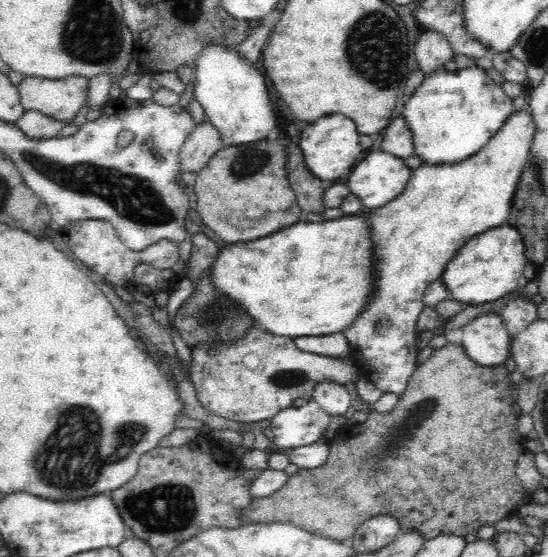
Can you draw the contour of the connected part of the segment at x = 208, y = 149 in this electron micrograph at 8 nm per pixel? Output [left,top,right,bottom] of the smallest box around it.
[179,119,222,172]

